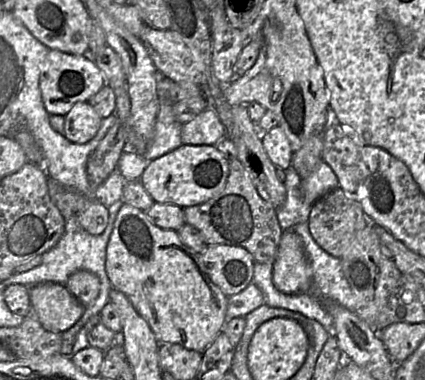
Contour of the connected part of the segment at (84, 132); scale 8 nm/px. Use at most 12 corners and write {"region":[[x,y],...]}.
{"region":[[77,102],[64,118],[63,135],[90,141],[103,119],[89,102]]}

